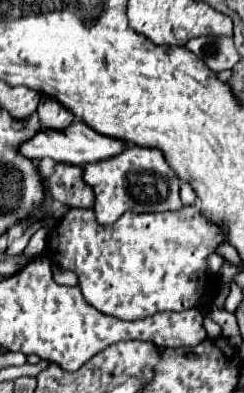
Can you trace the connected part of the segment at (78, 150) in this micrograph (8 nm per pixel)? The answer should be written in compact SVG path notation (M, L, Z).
M75 120L69 124L65 130L51 130L51 128L41 128L31 140L23 142L19 146L19 154L29 158L29 160L41 160L41 158L51 158L55 162L65 162L65 164L75 164L75 166L85 166L89 162L101 162L105 158L113 158L117 152L125 148L123 142L103 136L89 128L85 122Z

